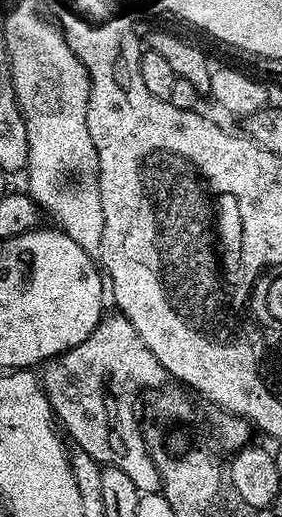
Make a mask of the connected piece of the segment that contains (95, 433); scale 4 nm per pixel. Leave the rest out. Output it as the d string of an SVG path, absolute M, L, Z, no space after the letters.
M120 313L104 314L95 326L95 331L89 333L89 337L81 341L81 345L69 349L64 355L48 359L41 371L43 392L51 403L54 418L71 430L75 445L89 453L101 465L121 469L121 473L127 474L129 481L133 481L133 485L137 485L137 489L144 495L156 494L161 484L157 465L153 463L153 457L145 443L143 428L137 418L139 391L162 388L166 384L163 382L168 382L168 379L167 370L163 368L161 361L153 357L149 345L141 341L137 329Z

